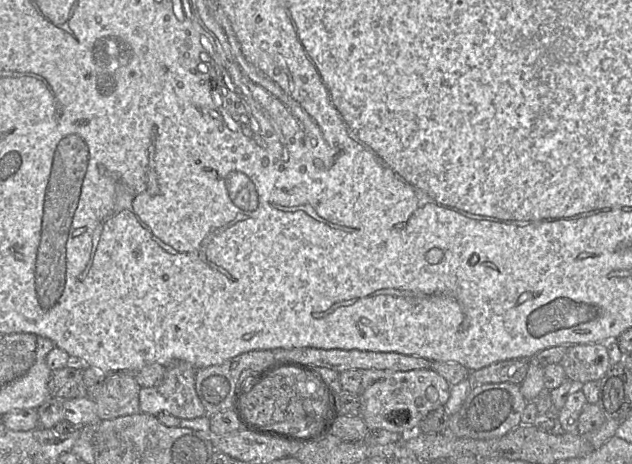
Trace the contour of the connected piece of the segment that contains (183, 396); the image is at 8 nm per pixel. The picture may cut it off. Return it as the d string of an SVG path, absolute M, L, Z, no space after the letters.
M183 360L171 361L163 366L166 367L166 373L160 385L141 387L140 411L155 417L160 412L167 412L180 419L194 419L206 415L196 392L198 369Z

